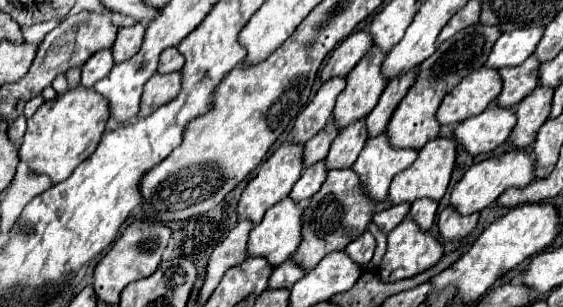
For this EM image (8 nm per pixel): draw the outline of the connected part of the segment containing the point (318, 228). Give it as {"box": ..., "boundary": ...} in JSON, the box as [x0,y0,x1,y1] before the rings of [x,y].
{"box":[291,168,391,272],"boundary":[[[351,168],[349,170],[329,170],[325,184],[321,186],[321,192],[317,192],[317,196],[309,198],[303,204],[303,228],[301,228],[303,240],[297,246],[291,260],[297,266],[301,266],[305,272],[309,272],[311,268],[317,266],[317,262],[321,262],[321,258],[325,258],[331,252],[343,250],[349,242],[357,240],[367,230],[373,216],[387,206],[391,204],[373,202],[363,194],[357,174]]]}

